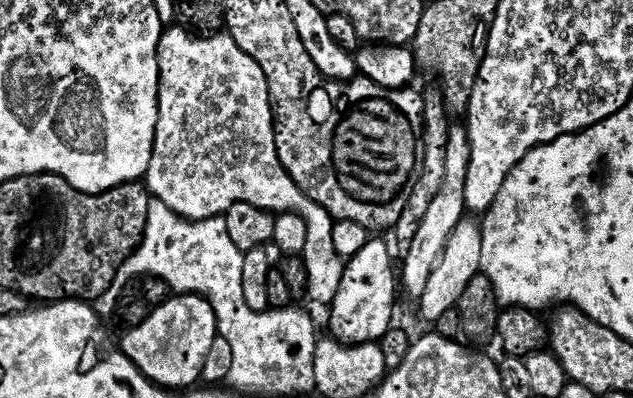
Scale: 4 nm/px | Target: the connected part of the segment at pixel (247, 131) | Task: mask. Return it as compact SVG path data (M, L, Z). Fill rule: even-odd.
M168 27L159 43L159 113L157 114L157 134L153 158L149 162L149 170L145 177L145 187L158 203L169 206L178 216L187 220L213 220L222 217L234 204L264 207L263 200L300 200L304 194L293 182L293 178L281 166L281 158L277 154L275 141L275 110L271 107L271 91L265 78L265 70L237 46L230 34L192 34L186 27Z

